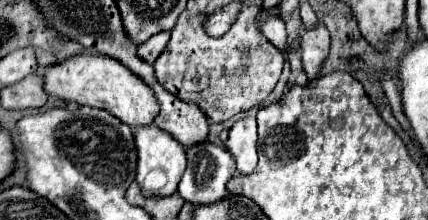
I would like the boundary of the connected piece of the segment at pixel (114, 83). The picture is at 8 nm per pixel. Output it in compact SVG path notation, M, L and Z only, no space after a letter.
M90 52L74 54L72 58L46 66L42 78L44 78L44 90L48 94L58 96L64 102L74 100L84 106L104 108L132 128L152 124L154 116L158 114L158 100L154 92L126 66L104 54L90 54Z

